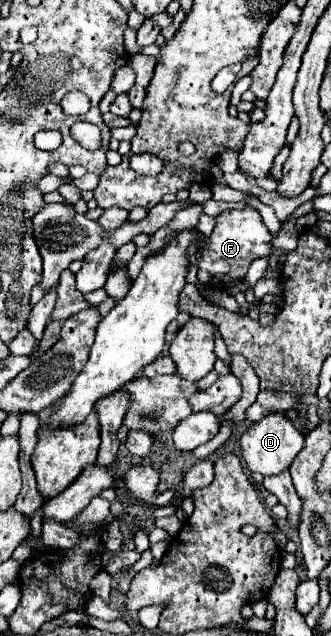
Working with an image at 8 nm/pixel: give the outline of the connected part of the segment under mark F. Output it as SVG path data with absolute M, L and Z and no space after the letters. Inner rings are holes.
M243 207L243 209L233 209L221 213L221 217L215 219L215 229L209 237L203 237L203 249L201 249L201 259L197 263L197 279L205 287L213 289L229 289L235 283L243 281L247 275L247 269L253 259L267 257L271 253L271 233L261 221L261 215L253 207Z

